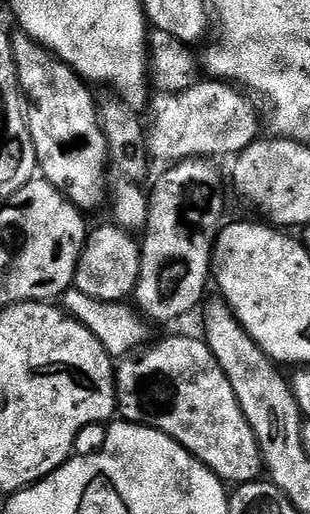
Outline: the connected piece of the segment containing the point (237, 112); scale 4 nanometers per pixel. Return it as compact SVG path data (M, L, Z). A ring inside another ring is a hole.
M205 78L205 81L197 82L192 88L182 92L157 92L148 101L149 124L147 120L147 151L154 161L162 160L162 165L177 164L180 160L192 160L194 158L218 158L217 156L232 157L241 152L259 132L255 128L256 110L248 100L240 87L224 80Z

